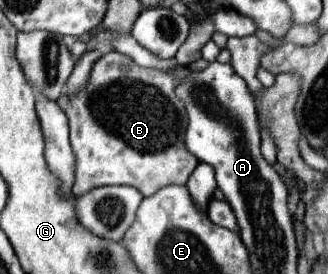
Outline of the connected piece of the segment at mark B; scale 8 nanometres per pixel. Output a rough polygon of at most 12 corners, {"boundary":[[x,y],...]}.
{"boundary":[[112,50],[59,99],[75,195],[187,183],[173,75]]}

